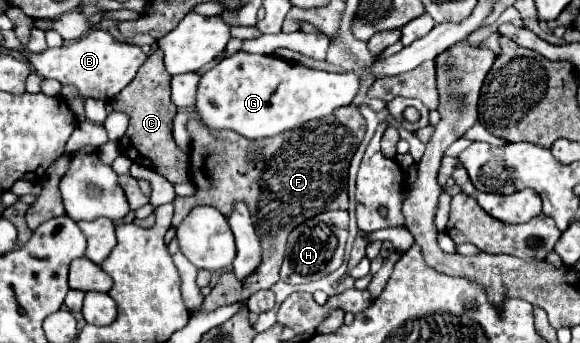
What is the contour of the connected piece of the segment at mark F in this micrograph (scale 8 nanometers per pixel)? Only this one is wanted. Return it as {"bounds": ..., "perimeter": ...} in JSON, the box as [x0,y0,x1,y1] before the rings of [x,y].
{"bounds":[172,105,366,313],"perimeter":[[[348,105],[336,109],[322,121],[310,121],[306,127],[292,129],[262,141],[250,141],[230,131],[210,135],[206,129],[202,129],[202,125],[198,125],[196,119],[190,119],[186,129],[192,139],[190,179],[196,187],[196,193],[190,197],[176,197],[172,201],[172,227],[178,227],[188,211],[196,205],[214,205],[224,215],[228,215],[232,213],[234,205],[242,201],[252,213],[264,249],[264,259],[258,273],[252,273],[246,277],[246,281],[238,281],[234,273],[224,273],[220,277],[220,283],[204,297],[200,309],[196,309],[208,313],[222,305],[248,301],[250,295],[270,289],[274,283],[278,283],[286,239],[290,231],[302,221],[328,209],[348,209],[348,165],[366,133],[366,121],[356,107]]]}

